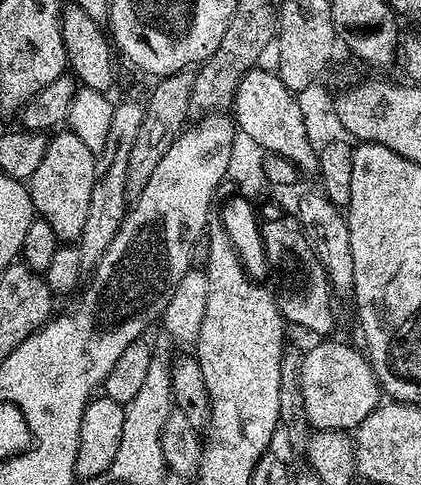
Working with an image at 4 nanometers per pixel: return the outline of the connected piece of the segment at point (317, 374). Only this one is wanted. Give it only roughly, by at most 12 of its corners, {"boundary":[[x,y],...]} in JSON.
{"boundary":[[321,339],[301,360],[314,430],[356,430],[381,386],[360,348]]}

